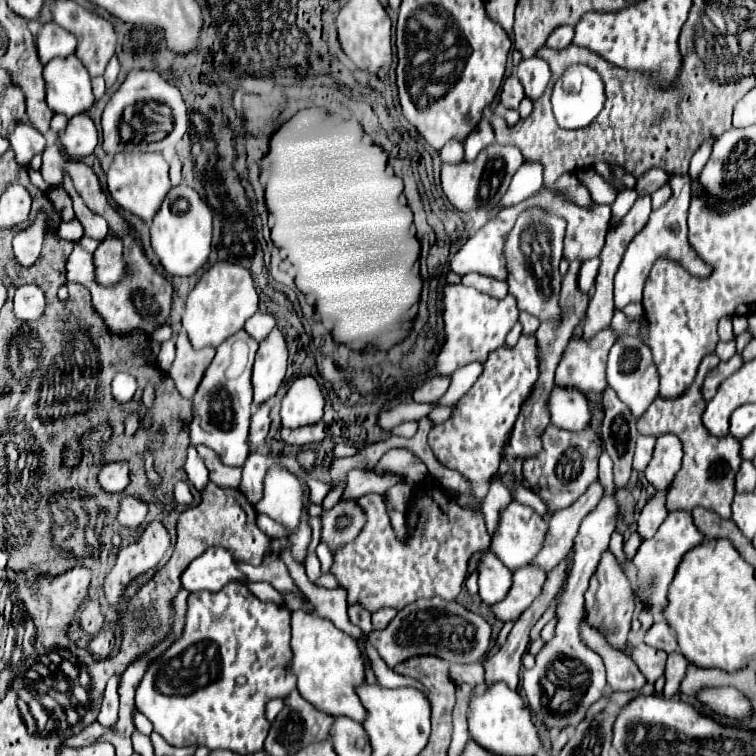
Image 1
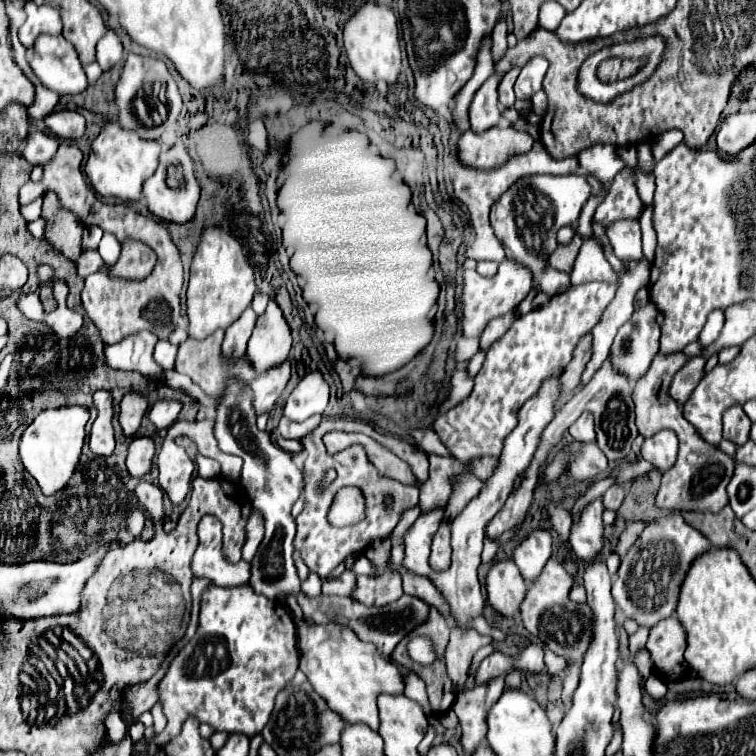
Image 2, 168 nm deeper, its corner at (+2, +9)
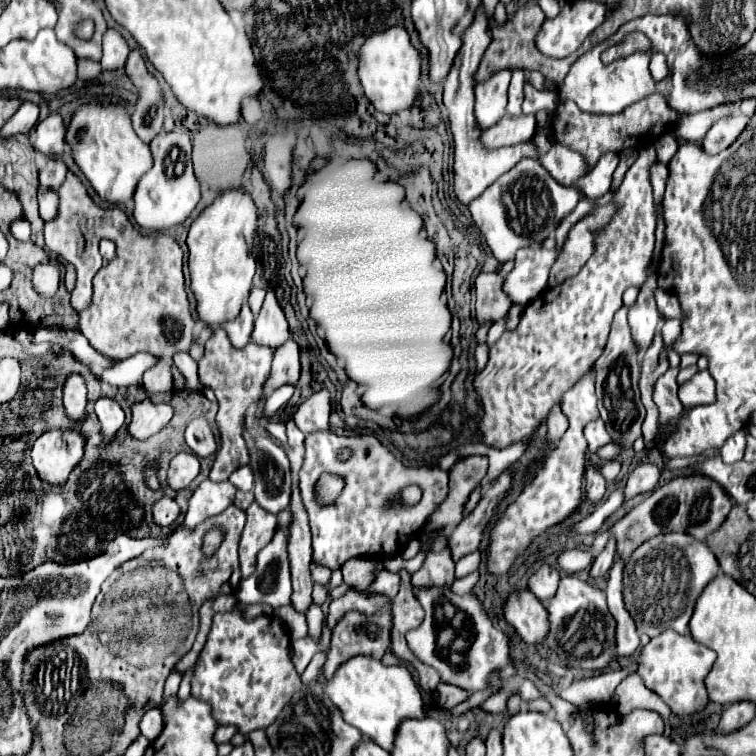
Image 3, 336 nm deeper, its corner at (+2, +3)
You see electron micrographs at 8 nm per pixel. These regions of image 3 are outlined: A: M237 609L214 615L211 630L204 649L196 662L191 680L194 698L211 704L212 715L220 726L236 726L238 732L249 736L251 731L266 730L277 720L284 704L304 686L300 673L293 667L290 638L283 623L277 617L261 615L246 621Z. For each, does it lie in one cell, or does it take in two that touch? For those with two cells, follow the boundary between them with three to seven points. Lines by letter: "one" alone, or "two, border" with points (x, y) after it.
A: one

